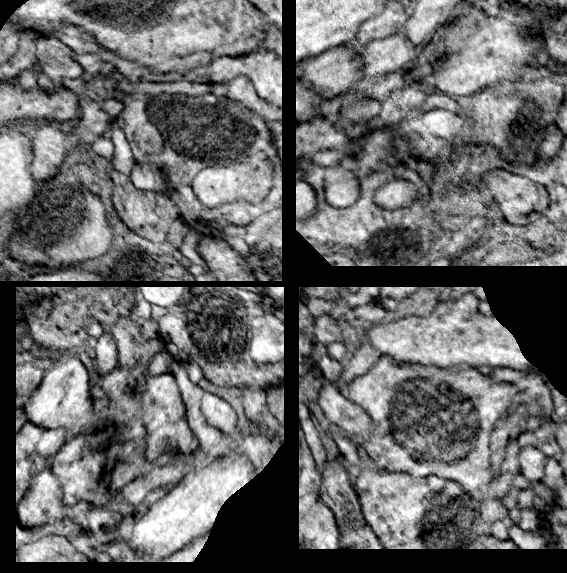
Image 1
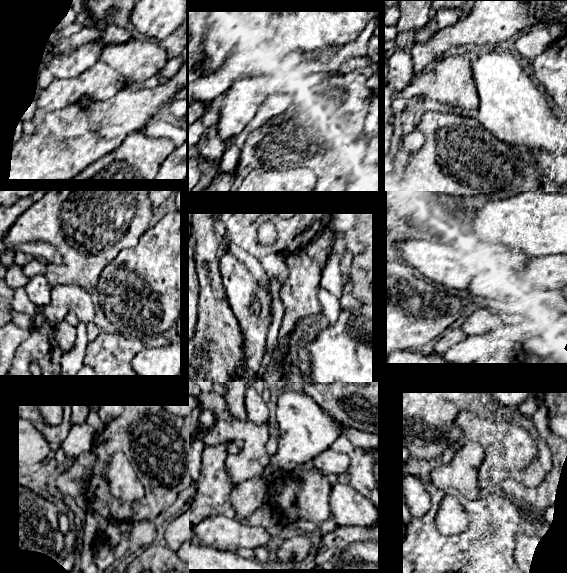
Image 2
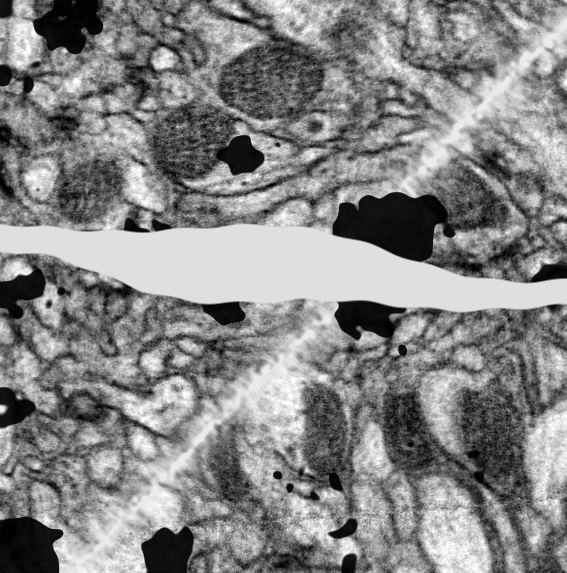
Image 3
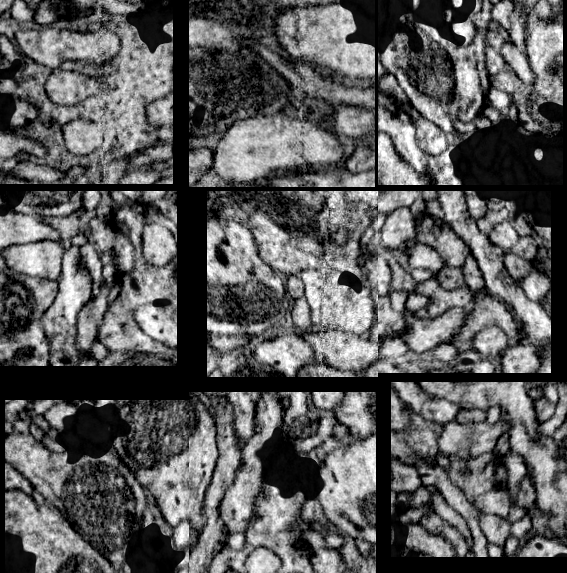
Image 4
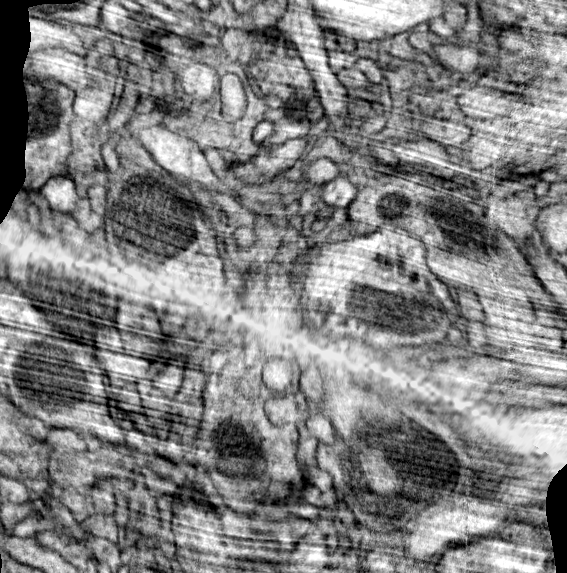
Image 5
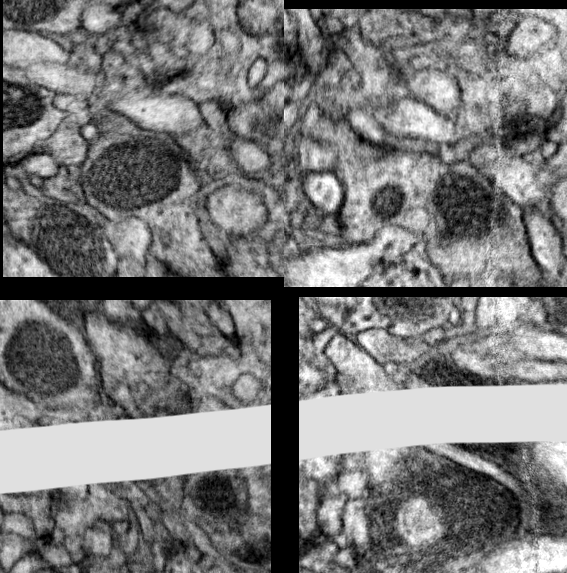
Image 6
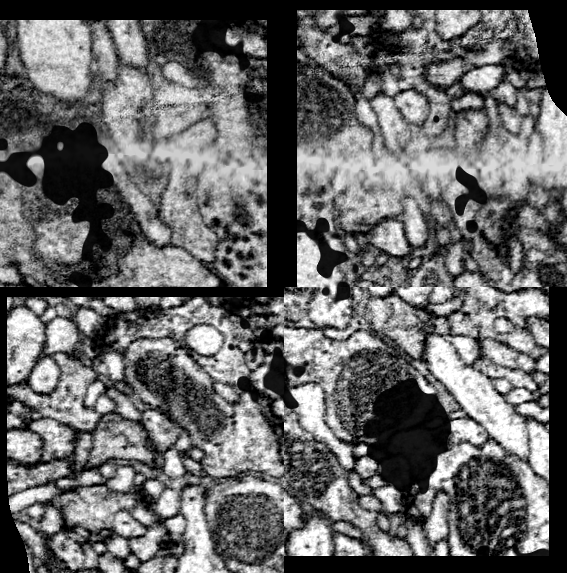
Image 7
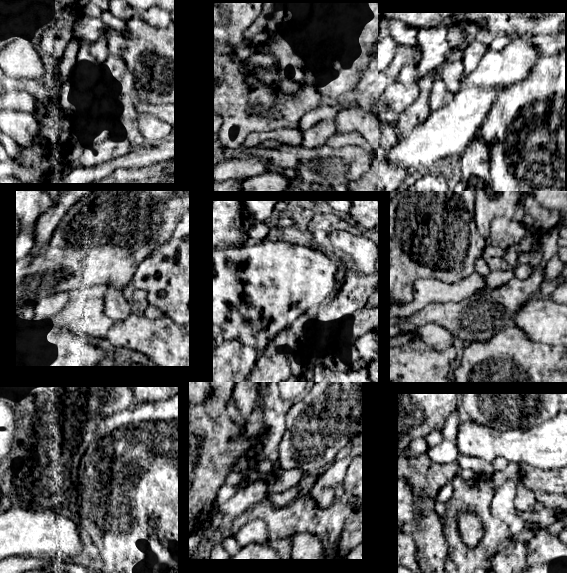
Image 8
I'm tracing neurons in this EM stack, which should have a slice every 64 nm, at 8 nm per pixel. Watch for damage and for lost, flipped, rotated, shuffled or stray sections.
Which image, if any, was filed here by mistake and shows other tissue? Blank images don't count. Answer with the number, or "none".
none

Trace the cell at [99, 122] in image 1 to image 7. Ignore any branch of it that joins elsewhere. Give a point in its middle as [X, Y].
[18, 342]

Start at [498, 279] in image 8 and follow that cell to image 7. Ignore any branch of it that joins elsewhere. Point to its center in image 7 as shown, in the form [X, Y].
[358, 486]

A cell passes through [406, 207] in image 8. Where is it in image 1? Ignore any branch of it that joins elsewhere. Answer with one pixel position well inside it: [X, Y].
[406, 514]

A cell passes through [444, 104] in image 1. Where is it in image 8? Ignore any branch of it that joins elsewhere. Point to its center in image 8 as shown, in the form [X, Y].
[117, 308]

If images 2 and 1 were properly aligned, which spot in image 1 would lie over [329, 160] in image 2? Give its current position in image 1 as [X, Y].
[181, 168]

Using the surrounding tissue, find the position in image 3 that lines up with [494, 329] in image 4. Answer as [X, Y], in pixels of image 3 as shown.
[141, 371]

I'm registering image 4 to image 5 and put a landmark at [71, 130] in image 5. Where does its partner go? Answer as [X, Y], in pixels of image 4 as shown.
[54, 325]

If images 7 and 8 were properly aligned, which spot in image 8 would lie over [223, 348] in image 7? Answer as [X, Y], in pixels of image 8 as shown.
[342, 381]

